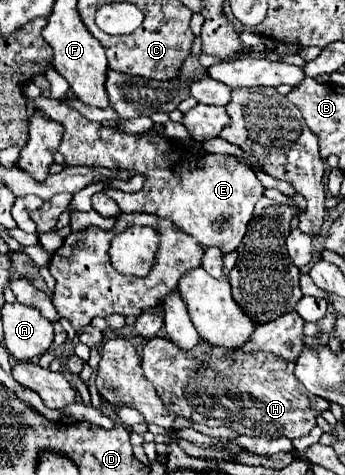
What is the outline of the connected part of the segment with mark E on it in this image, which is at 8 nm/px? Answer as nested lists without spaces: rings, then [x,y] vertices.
[[[40,96],[28,104],[44,110],[52,120],[64,126],[64,138],[58,150],[64,154],[68,166],[104,166],[112,170],[122,168],[128,172],[146,174],[146,184],[136,194],[124,194],[118,190],[106,192],[124,214],[148,212],[160,218],[168,218],[182,232],[190,234],[200,246],[220,248],[222,256],[238,248],[252,218],[252,210],[264,194],[264,186],[246,164],[240,164],[232,156],[222,154],[206,154],[204,158],[192,156],[188,162],[184,162],[176,148],[162,148],[158,138],[150,134],[138,138],[134,134],[104,128],[98,122],[86,120],[80,112],[64,102]]]

